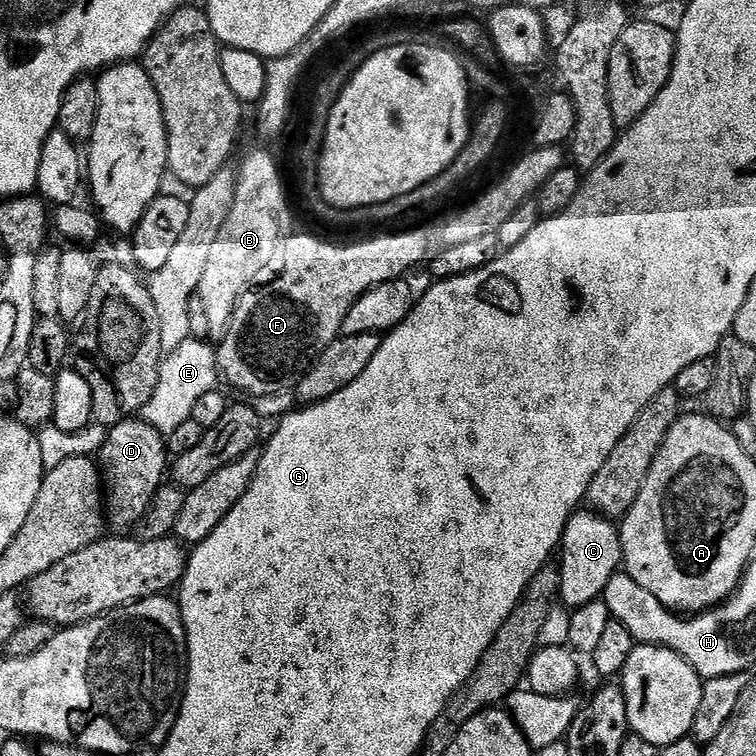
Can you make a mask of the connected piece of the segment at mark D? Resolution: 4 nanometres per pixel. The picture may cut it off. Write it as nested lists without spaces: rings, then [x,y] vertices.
[[[129,417],[107,431],[98,453],[98,466],[105,492],[105,521],[111,535],[129,535],[140,523],[154,494],[165,481],[169,464],[165,437],[147,420]]]

